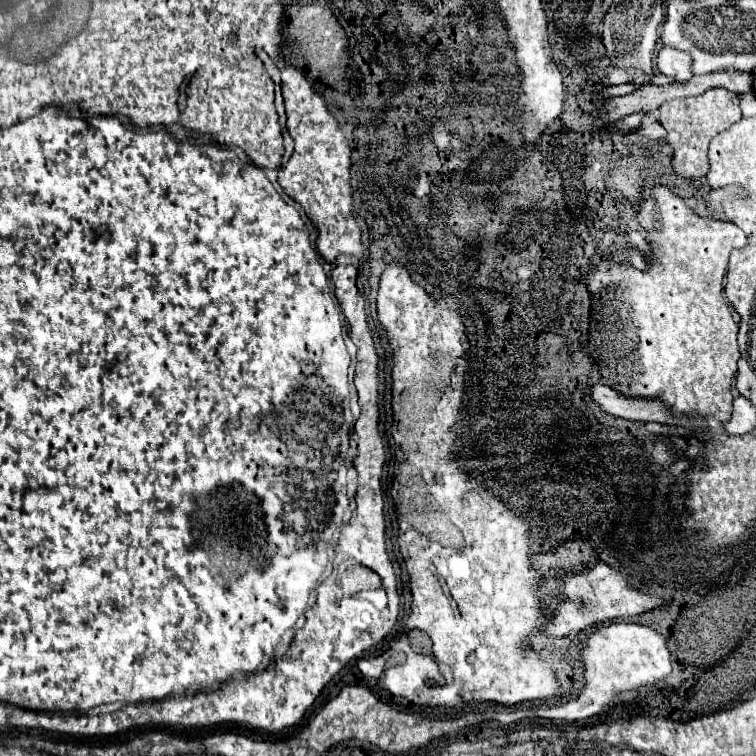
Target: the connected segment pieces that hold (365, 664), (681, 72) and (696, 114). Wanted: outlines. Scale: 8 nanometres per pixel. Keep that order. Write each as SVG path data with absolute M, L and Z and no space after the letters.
M364 657L358 661L357 667L364 676L378 679L382 676L384 662L378 662L378 657Z
M662 46L662 50L656 56L658 70L664 76L674 78L678 82L688 82L692 78L690 64L692 64L690 62L690 54L680 52L680 50L674 50L674 48L668 48L668 46Z
M714 88L706 90L700 96L690 96L690 98L676 98L670 102L664 102L660 106L660 124L666 128L668 136L666 142L674 150L674 160L672 160L672 170L678 176L684 178L704 178L708 174L708 144L710 140L728 130L734 122L742 118L740 114L740 96L724 90L724 88Z

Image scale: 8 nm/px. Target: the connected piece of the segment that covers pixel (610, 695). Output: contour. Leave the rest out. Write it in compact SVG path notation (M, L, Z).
M610 624L604 628L598 628L594 634L588 636L580 650L580 662L582 662L582 674L584 674L584 690L576 700L566 702L564 706L554 706L548 710L538 710L540 718L552 718L552 720L584 720L594 714L600 714L608 706L612 706L614 698L622 690L630 690L636 686L656 684L658 680L664 680L672 672L670 652L666 648L666 640L662 634L658 634L652 628L640 626L640 624Z

